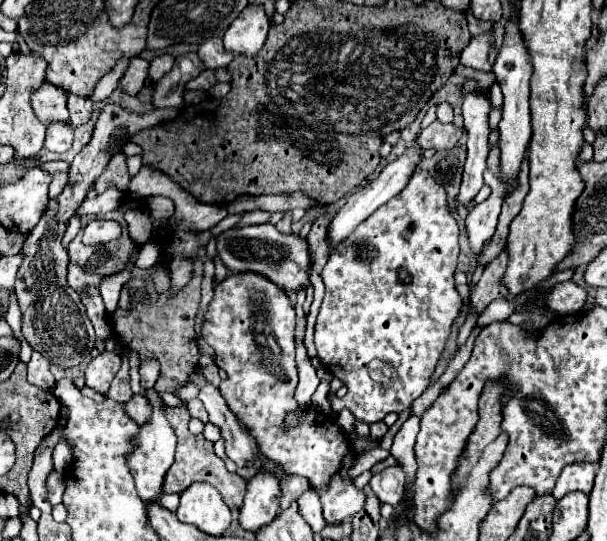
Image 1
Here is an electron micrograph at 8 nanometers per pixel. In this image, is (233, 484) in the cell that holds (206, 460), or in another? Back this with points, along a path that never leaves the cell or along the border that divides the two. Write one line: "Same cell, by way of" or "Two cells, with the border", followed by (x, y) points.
Same cell, by way of (216, 469)

